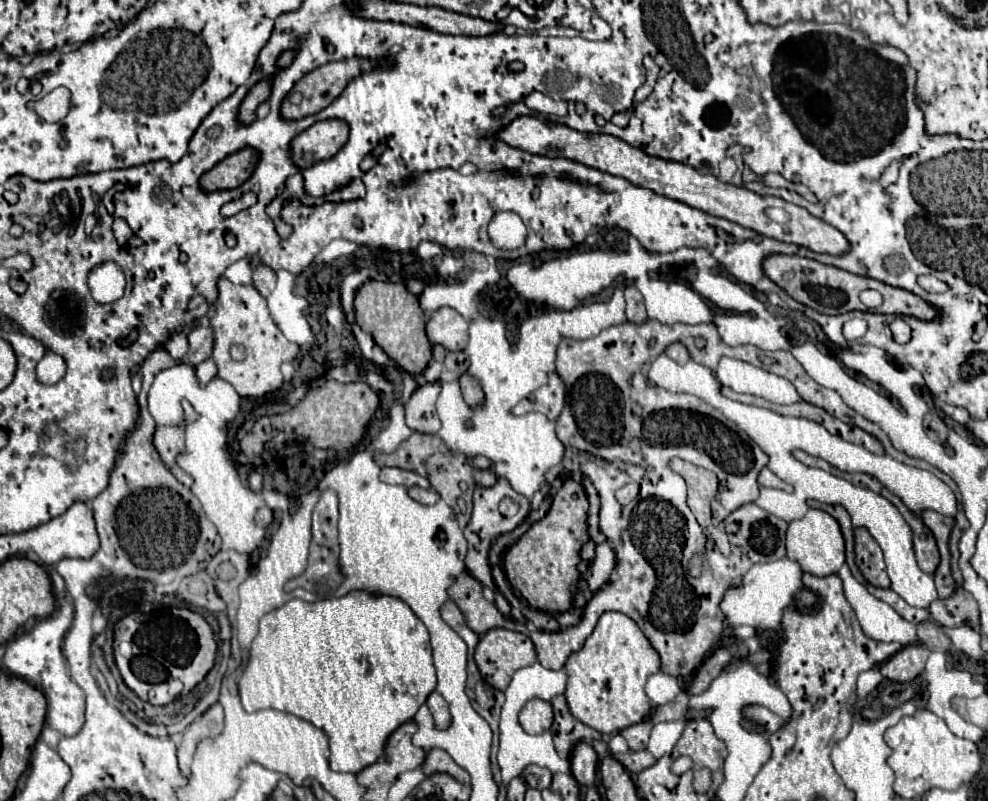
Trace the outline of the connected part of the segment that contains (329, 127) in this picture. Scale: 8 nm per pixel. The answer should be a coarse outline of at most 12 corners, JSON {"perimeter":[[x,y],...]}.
{"perimeter":[[321,120],[291,142],[297,168],[335,156],[349,138],[343,120]]}

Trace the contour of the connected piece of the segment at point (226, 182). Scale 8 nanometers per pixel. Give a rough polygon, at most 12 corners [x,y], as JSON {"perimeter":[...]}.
{"perimeter":[[255,148],[227,156],[199,184],[205,192],[237,188],[253,174]]}

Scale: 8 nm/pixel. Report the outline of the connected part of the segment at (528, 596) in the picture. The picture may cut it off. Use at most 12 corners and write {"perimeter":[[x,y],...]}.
{"perimeter":[[567,478],[503,556],[529,606],[563,612],[587,540],[587,496]]}

